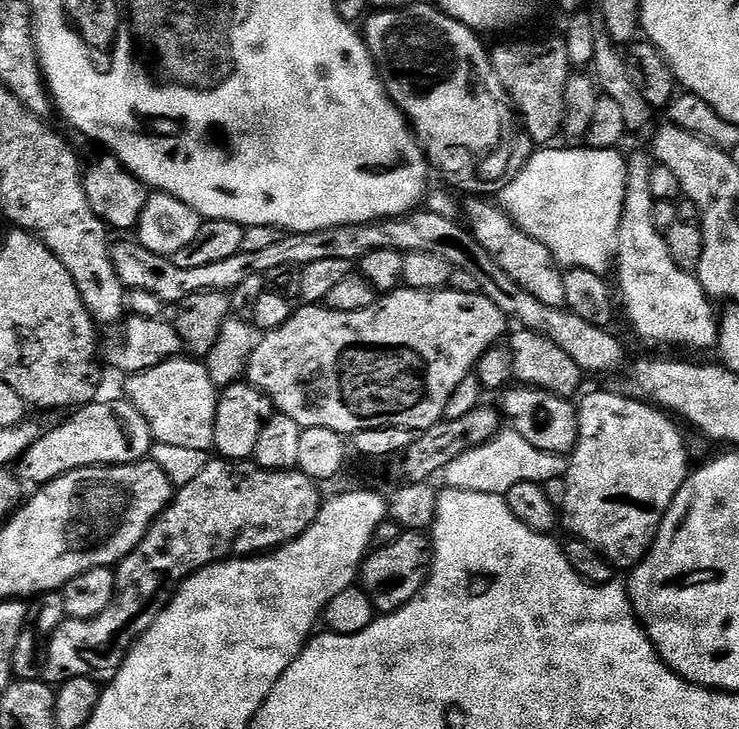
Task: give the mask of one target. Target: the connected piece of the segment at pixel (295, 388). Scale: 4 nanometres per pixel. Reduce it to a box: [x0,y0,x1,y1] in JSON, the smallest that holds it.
[246,286,510,438]

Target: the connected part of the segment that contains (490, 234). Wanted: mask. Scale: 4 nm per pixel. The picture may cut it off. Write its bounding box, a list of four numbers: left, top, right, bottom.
[462,198,565,307]

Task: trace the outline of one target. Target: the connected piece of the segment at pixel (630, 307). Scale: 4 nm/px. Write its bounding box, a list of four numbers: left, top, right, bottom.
[614,151,720,348]

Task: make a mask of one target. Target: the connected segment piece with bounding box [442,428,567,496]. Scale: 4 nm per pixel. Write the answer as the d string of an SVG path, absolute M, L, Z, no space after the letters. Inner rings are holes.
M513 428L498 432L496 437L480 447L474 447L454 458L442 471L444 484L449 488L466 489L476 493L494 493L507 495L514 484L532 481L548 484L548 481L561 479L567 475L567 459L563 456L550 454L527 442Z

